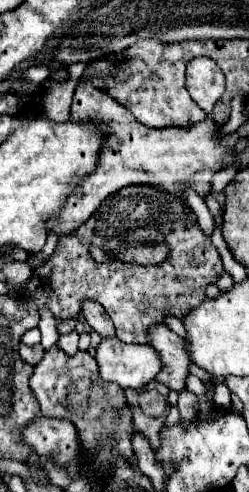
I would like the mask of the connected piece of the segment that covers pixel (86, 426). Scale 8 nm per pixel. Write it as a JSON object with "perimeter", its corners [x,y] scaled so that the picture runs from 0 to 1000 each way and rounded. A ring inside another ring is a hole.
{"perimeter":[[[233,701],[177,713],[169,734],[137,746],[120,787],[161,819],[177,848],[281,852],[321,884],[321,909],[337,929],[378,929],[402,941],[402,965],[426,965],[442,941],[474,929],[514,933],[530,925],[530,839],[506,819],[498,795],[466,778],[402,774],[386,730],[353,713],[265,722]]]}

